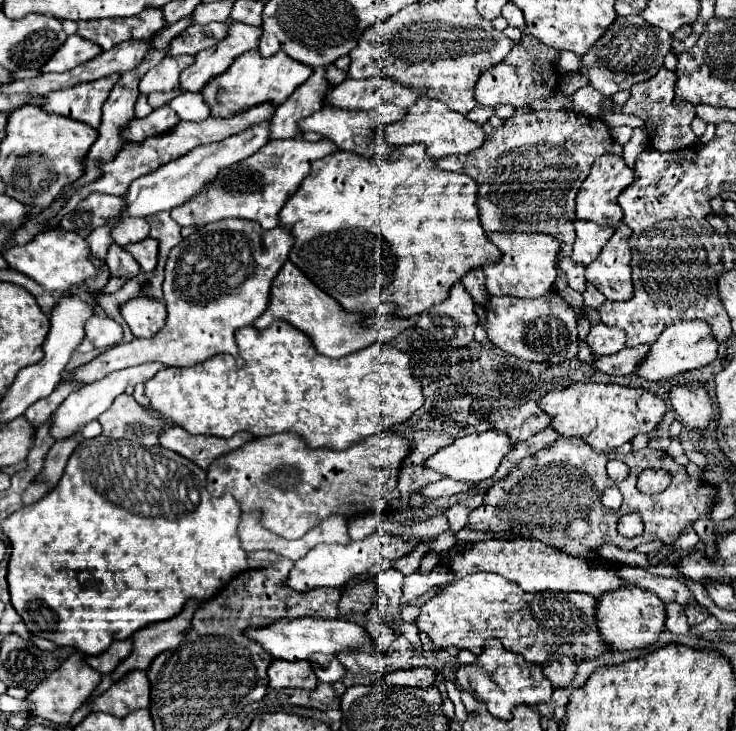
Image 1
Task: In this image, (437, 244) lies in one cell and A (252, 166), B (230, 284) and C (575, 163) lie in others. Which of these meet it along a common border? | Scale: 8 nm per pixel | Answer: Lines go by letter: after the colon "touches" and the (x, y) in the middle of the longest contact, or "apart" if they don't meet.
A: touches (302, 181)
B: touches (293, 238)
C: touches (479, 213)

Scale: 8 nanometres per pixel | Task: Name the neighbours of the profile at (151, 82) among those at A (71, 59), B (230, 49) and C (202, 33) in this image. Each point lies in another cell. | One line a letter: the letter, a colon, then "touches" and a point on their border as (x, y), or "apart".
A: apart
B: touches (184, 69)
C: touches (181, 54)

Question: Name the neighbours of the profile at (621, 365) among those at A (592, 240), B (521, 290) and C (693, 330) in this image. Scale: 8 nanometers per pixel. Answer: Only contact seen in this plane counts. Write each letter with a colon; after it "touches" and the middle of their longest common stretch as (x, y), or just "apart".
A: apart
B: apart
C: touches (641, 359)

